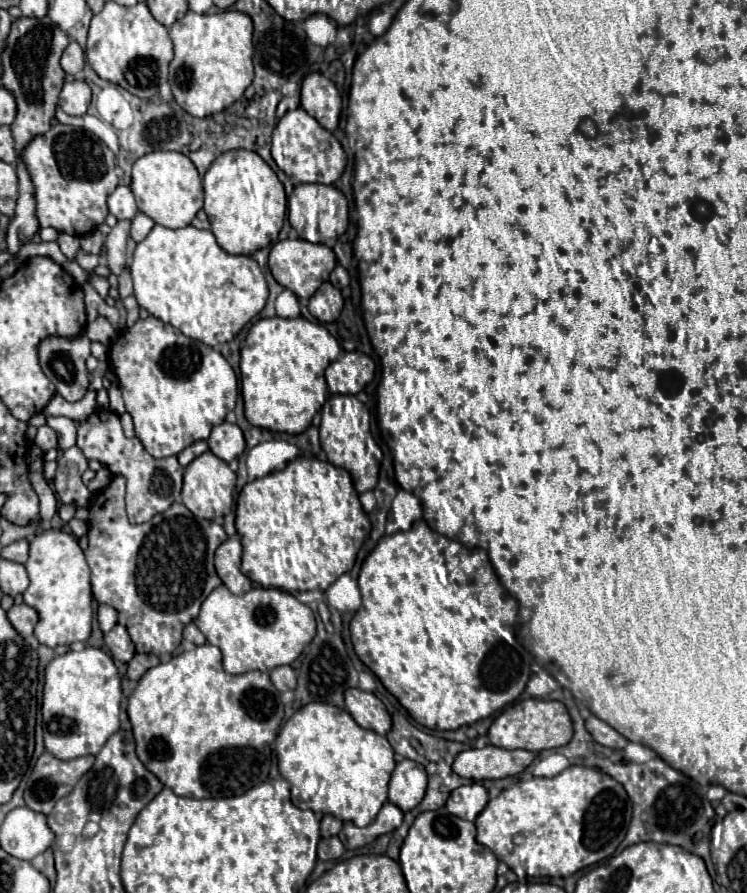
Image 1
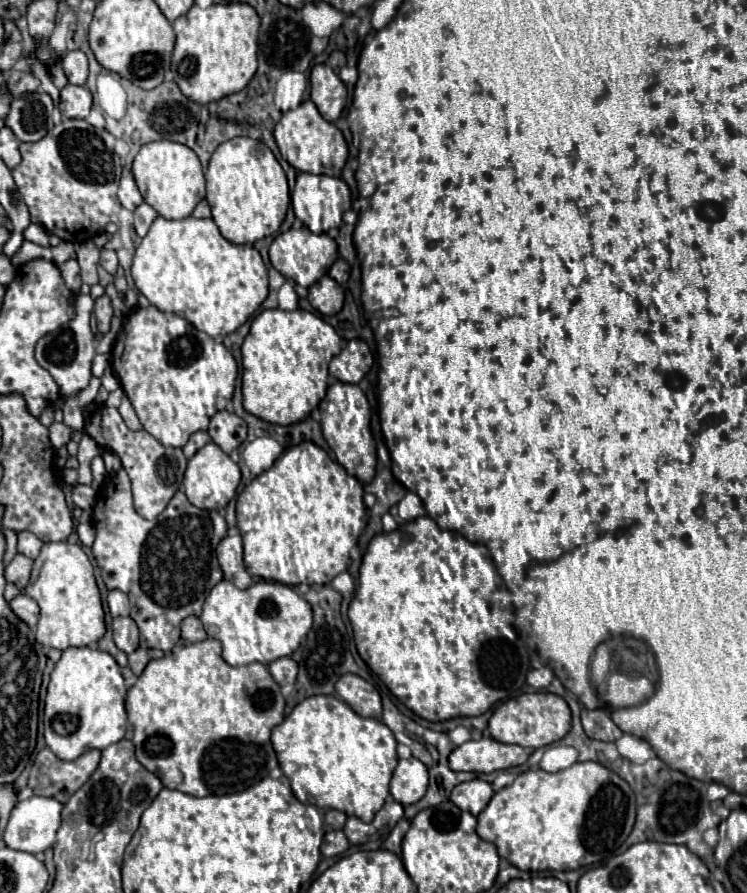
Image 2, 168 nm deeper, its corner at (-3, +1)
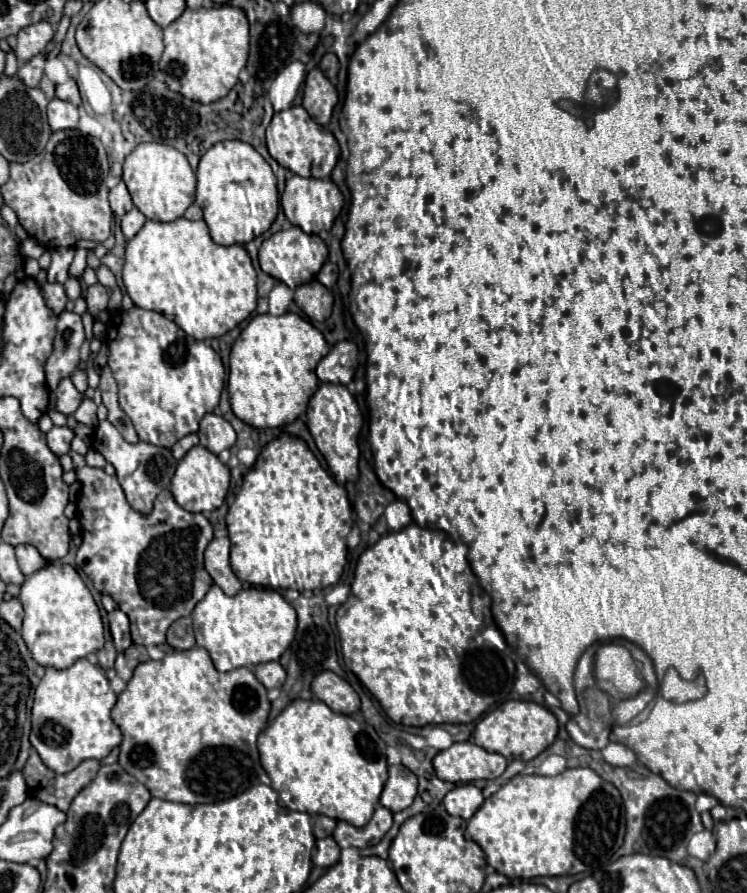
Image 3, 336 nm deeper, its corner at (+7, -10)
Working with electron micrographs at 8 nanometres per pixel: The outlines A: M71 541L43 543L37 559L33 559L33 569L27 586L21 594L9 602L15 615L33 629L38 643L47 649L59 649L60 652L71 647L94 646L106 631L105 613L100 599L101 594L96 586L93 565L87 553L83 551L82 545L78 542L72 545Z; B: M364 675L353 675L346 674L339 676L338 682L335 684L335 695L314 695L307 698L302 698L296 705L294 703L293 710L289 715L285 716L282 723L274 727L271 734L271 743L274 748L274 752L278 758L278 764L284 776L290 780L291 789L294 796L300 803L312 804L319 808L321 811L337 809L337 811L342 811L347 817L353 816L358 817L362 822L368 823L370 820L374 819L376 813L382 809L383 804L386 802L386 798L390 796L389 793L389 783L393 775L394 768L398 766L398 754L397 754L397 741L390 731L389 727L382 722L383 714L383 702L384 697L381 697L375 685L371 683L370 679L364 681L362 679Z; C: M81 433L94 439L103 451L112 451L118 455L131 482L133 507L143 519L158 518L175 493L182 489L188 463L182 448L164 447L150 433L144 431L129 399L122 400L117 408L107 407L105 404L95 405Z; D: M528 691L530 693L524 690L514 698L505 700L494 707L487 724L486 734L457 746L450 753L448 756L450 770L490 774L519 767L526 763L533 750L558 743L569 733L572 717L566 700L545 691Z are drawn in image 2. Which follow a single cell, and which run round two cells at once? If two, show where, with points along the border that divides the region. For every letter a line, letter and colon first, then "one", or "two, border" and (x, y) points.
A: two, border (22, 593), (27, 594), (39, 608), (34, 630)
B: two, border (336, 696), (361, 716), (380, 720)
C: two, border (117, 407), (121, 419), (127, 426), (132, 430), (142, 429)
D: two, border (485, 734), (490, 735), (499, 742), (519, 744), (532, 750)

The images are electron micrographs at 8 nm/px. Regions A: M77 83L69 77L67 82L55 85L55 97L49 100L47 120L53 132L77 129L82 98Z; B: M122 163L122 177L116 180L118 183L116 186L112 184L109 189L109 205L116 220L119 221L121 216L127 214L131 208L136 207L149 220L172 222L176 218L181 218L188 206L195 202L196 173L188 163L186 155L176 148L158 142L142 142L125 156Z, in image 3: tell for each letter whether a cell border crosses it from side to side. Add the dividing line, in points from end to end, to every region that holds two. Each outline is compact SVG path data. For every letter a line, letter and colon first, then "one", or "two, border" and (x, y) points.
A: two, border (55, 97), (70, 101), (79, 108)
B: two, border (121, 178), (128, 192), (134, 206)

